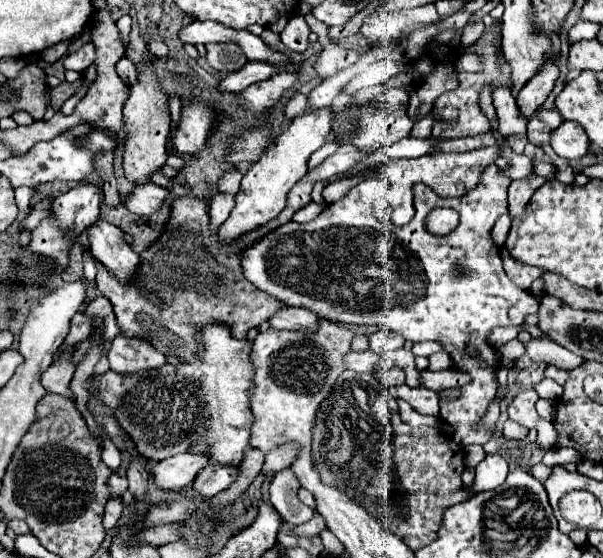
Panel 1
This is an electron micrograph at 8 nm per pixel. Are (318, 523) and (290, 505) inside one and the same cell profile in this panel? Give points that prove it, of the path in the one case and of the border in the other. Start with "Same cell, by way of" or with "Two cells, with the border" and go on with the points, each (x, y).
Two cells, with the border (294, 535), (295, 529), (297, 527), (301, 527), (302, 524), (309, 522), (314, 517), (315, 513)

